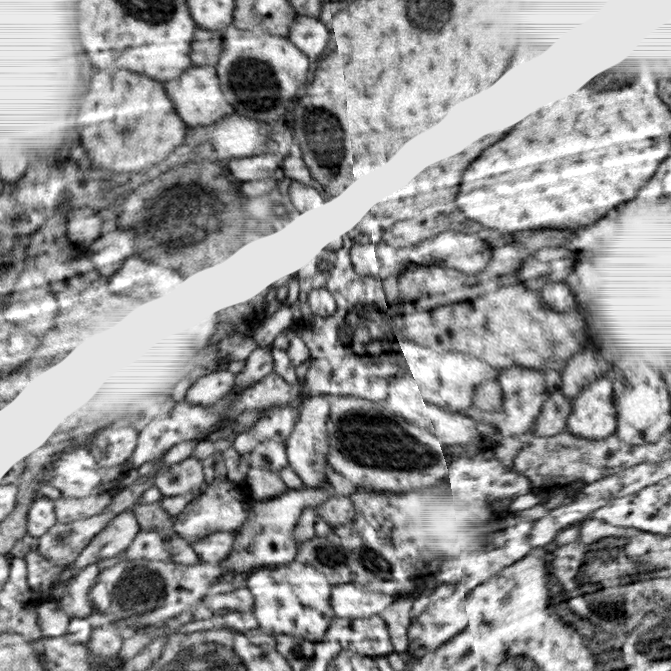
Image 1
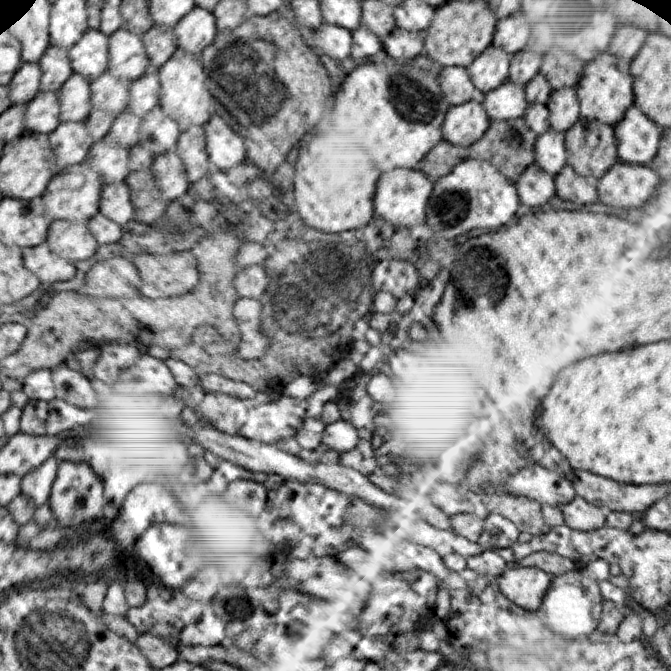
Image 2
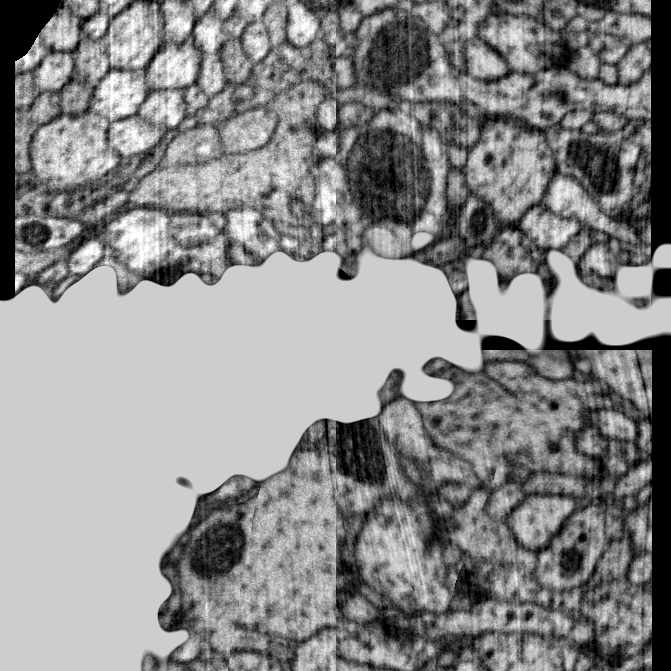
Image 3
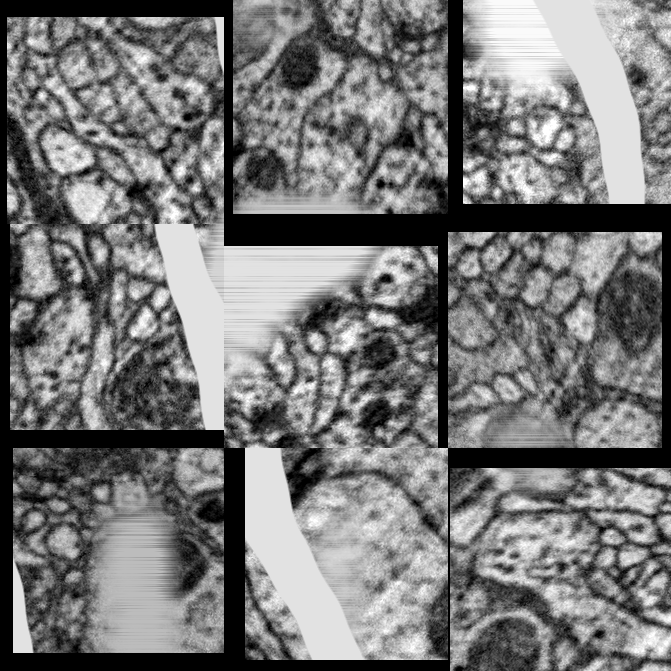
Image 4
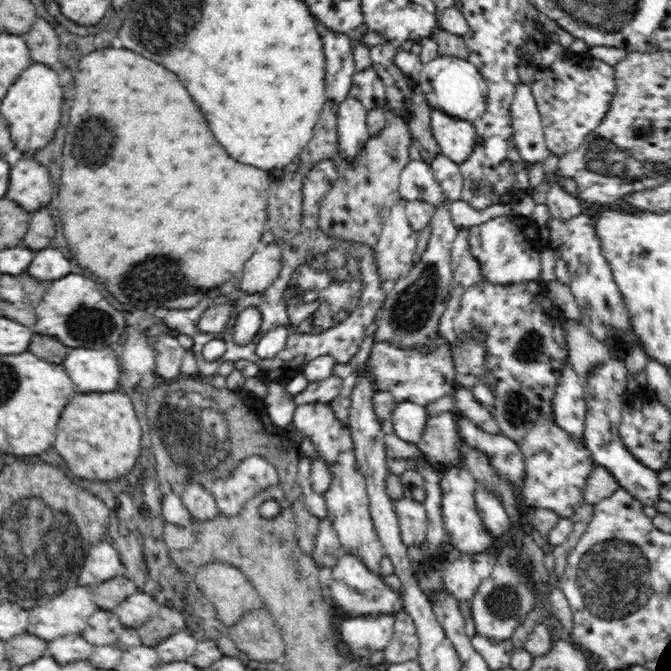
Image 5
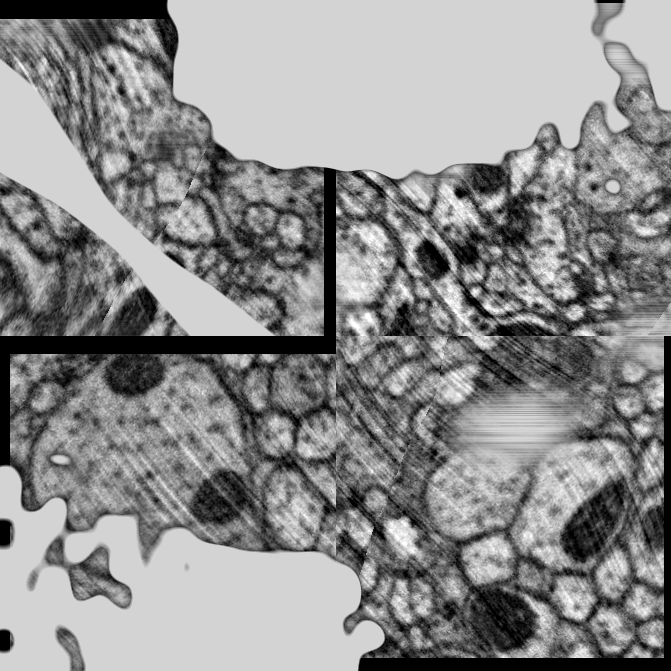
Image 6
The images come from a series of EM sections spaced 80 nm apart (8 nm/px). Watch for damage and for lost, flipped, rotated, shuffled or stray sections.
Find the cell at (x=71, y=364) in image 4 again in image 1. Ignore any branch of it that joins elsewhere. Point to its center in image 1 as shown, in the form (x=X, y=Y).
(x=306, y=453)

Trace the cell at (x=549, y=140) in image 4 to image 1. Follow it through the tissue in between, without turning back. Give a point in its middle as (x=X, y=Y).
(x=112, y=447)

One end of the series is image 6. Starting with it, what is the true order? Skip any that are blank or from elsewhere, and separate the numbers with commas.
6, 3, 1, 5, 2, 4

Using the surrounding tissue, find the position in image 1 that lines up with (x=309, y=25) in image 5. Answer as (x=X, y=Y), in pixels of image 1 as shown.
(x=623, y=192)

